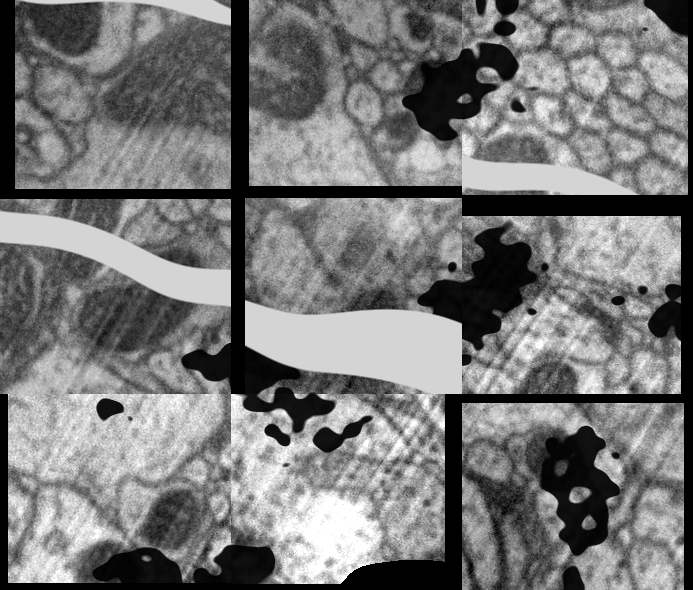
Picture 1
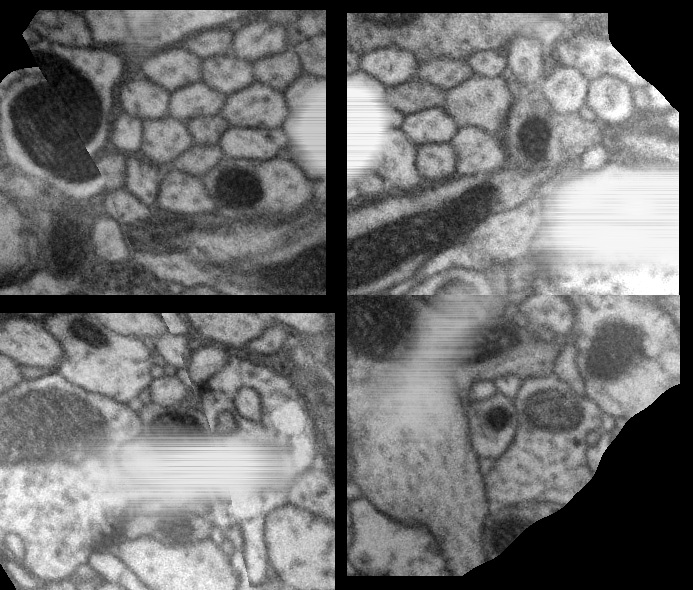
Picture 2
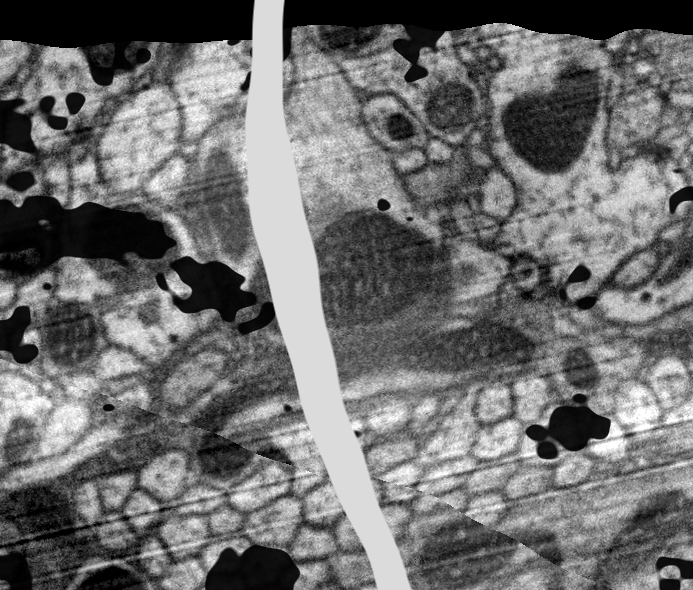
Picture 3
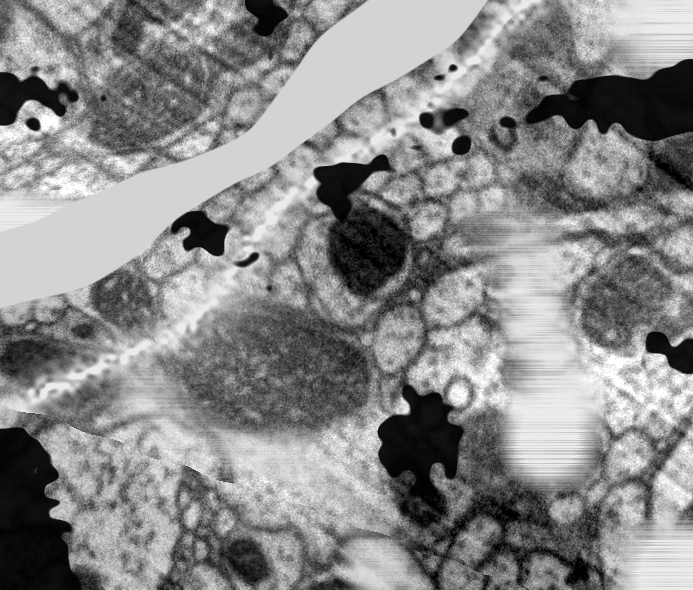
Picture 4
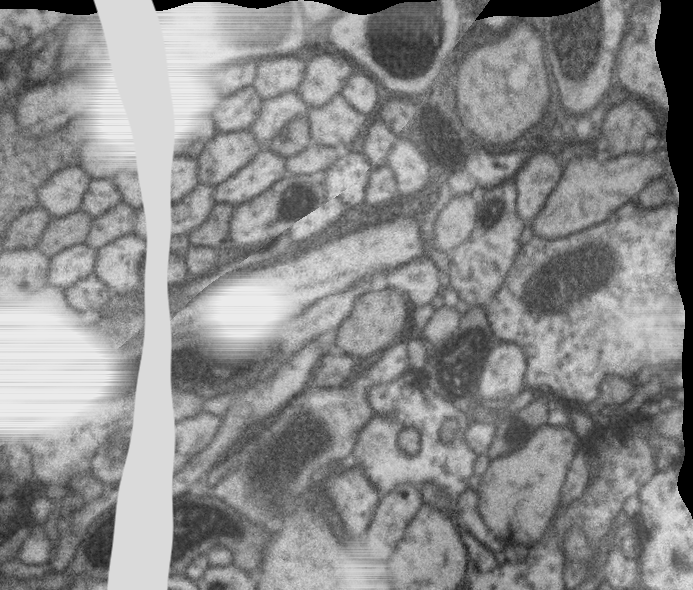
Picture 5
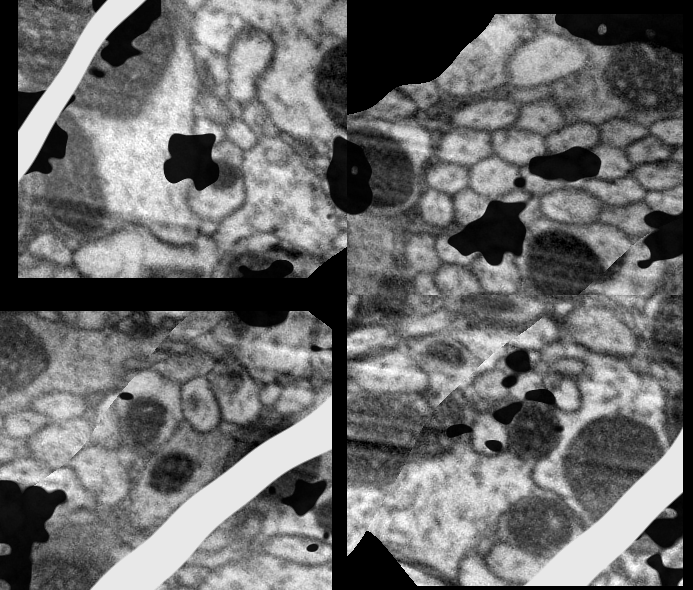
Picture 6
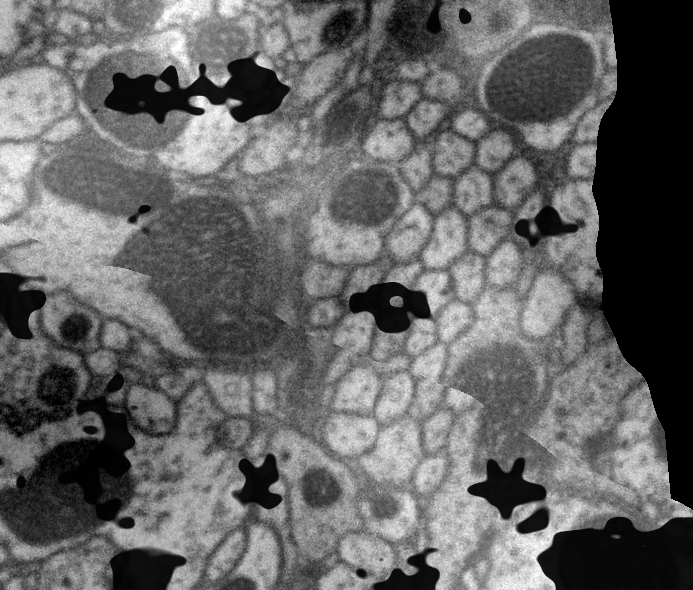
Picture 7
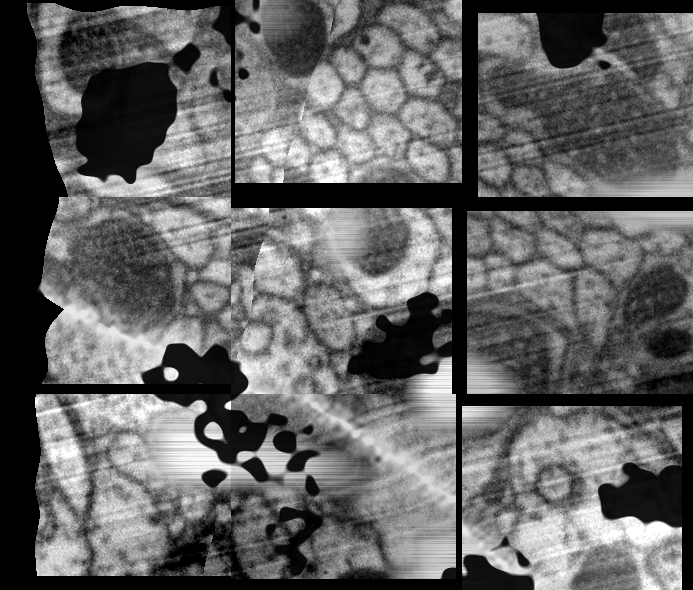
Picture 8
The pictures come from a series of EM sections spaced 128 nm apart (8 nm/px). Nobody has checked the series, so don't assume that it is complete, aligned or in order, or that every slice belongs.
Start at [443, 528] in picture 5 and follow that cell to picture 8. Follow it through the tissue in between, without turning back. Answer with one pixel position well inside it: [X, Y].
[261, 546]

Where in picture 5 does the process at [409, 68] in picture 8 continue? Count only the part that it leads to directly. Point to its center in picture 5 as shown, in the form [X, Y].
[235, 113]

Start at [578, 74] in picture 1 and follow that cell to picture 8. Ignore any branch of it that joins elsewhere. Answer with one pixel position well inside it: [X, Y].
[489, 163]

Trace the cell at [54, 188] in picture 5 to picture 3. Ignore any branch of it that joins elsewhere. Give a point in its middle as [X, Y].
[485, 509]

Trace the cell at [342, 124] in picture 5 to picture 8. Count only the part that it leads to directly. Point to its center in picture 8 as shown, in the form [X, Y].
[351, 111]

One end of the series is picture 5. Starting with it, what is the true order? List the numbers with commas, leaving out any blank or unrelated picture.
5, 2, 3, 7, 6, 8, 4, 1

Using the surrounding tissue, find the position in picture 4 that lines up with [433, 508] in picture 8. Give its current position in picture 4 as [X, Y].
[281, 518]

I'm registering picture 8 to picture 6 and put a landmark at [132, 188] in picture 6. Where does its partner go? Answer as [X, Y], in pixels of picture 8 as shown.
[394, 509]

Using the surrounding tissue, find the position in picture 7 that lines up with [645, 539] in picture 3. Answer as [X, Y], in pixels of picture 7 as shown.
[500, 557]

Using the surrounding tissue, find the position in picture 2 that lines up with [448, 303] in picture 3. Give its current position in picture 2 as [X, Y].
[428, 281]

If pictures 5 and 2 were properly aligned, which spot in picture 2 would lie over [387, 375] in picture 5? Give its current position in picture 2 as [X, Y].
[233, 369]

